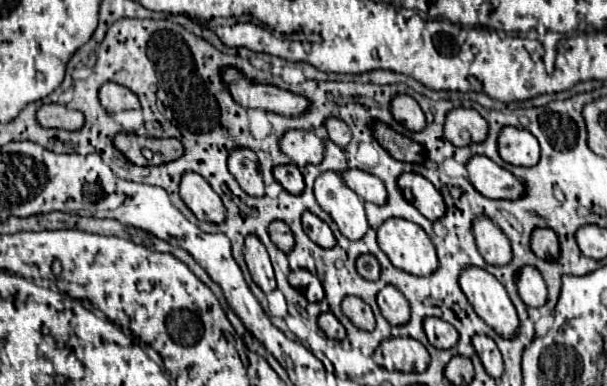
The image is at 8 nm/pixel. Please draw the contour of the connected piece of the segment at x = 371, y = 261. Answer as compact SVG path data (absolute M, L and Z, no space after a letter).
M361 255L357 261L359 261L359 275L363 279L369 279L369 281L377 281L379 279L381 265L375 259L375 255Z

